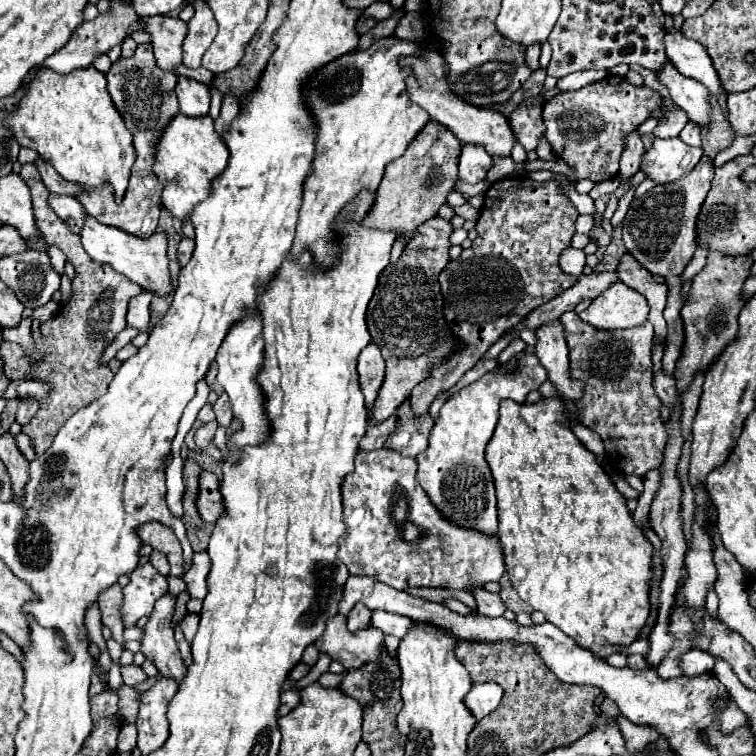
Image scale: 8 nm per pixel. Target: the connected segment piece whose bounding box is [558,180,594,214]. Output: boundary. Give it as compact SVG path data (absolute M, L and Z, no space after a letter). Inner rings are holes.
M558 180L560 186L562 186L562 192L570 198L570 202L576 206L576 210L580 214L594 214L594 200L588 196L588 194L578 194L574 188L570 190L568 184L564 184L562 180Z

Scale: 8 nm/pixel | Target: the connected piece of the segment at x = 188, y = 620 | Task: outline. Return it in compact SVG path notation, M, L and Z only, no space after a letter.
M186 614L186 618L184 618L182 624L180 624L180 628L182 628L182 632L184 632L184 638L186 638L188 642L194 638L194 634L196 634L196 630L198 630L198 620L200 620L198 614Z

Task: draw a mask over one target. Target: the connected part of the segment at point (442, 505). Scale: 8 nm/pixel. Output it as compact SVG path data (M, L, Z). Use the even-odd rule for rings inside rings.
M520 352L506 364L484 374L480 380L450 396L440 408L440 418L430 432L428 448L416 458L416 480L428 494L438 512L452 524L468 530L478 530L486 536L496 536L496 490L490 468L484 460L484 448L492 438L498 422L500 400L510 398L524 402L530 390L538 390L546 380L546 372L534 354Z

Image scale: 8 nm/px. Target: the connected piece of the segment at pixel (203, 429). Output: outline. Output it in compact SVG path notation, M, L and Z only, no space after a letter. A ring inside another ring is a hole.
M214 420L208 422L208 424L202 424L202 426L196 430L196 434L194 434L194 442L196 442L196 446L198 446L200 450L206 450L206 448L208 448L208 444L212 442L214 432L216 432L217 428L218 423Z

